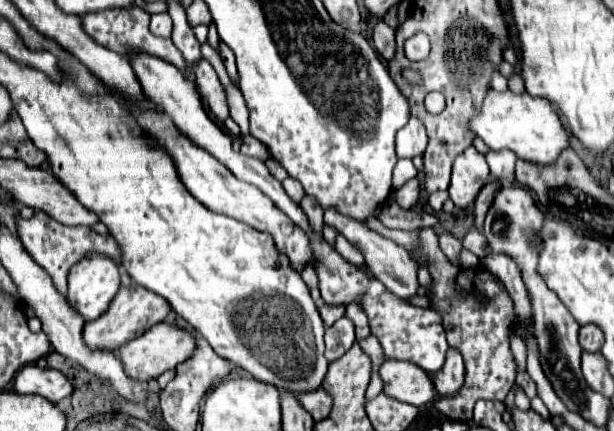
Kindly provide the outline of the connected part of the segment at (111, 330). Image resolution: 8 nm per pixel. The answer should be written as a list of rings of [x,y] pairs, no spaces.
[[[133,285],[131,289],[121,287],[119,293],[113,297],[111,307],[103,315],[99,315],[99,319],[95,319],[91,323],[85,323],[83,341],[91,349],[113,351],[113,349],[121,347],[123,343],[127,343],[127,341],[131,341],[135,337],[141,337],[155,323],[161,323],[169,315],[169,311],[171,311],[169,303],[163,297],[155,295],[153,291],[147,291],[141,285]]]

